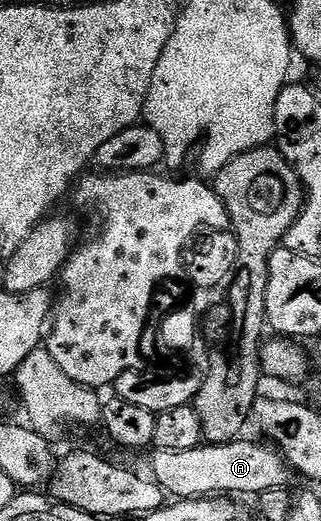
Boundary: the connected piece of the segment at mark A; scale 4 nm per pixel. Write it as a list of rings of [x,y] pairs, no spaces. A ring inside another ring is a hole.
[[[246,440],[230,441],[227,445],[203,443],[192,451],[154,449],[149,472],[159,487],[174,499],[210,499],[215,495],[234,495],[230,493],[257,495],[287,488],[291,484],[292,470],[281,452],[269,444],[257,445],[254,441]]]

